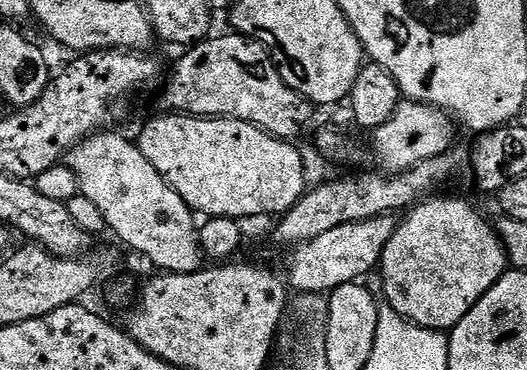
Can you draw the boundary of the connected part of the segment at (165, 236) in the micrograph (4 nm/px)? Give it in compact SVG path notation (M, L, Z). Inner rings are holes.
M97 132L84 138L66 155L66 164L74 172L80 193L91 200L106 216L111 233L116 233L130 249L170 274L193 274L205 265L206 255L200 249L197 215L170 188L170 184L142 156L139 145L116 132Z

